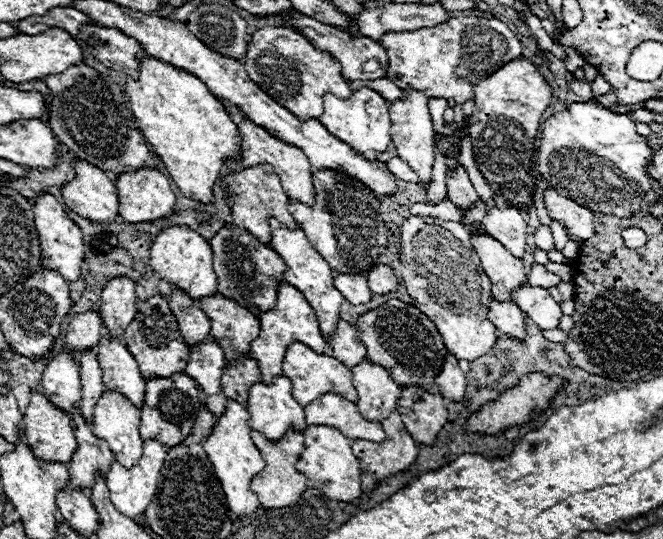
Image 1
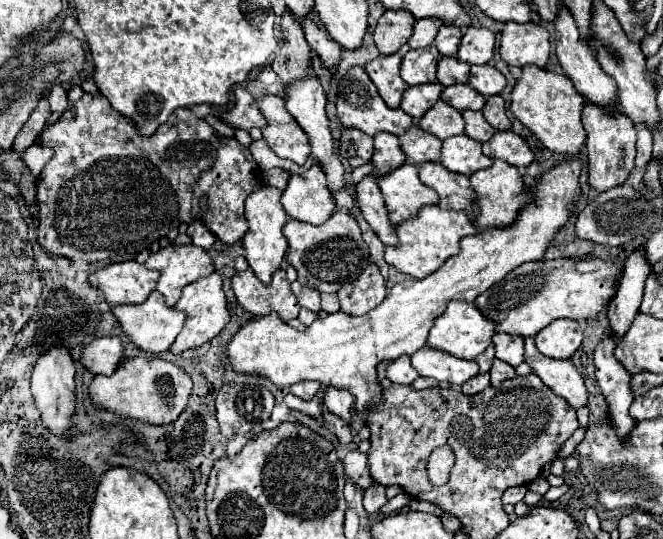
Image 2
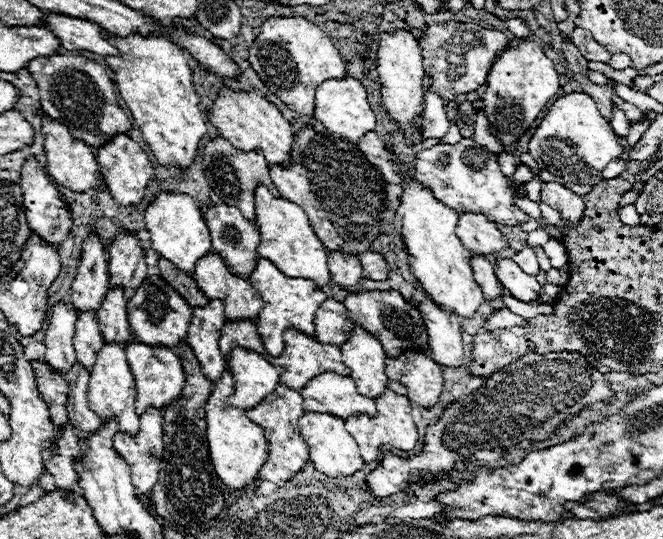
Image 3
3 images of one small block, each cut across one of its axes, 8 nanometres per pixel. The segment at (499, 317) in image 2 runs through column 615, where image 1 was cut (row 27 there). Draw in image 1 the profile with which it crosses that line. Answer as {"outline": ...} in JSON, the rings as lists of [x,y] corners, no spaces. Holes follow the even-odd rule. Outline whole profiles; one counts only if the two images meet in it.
{"outline":[[[266,26],[256,30],[252,34],[252,40],[248,42],[244,64],[250,78],[266,94],[270,94],[270,98],[274,98],[278,104],[282,104],[300,120],[320,118],[320,114],[324,112],[322,108],[324,92],[332,92],[340,98],[346,98],[352,92],[348,80],[342,76],[342,66],[328,52],[314,48],[306,40],[306,36],[302,36],[294,28]]]}

